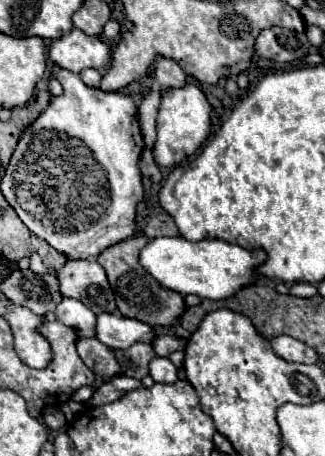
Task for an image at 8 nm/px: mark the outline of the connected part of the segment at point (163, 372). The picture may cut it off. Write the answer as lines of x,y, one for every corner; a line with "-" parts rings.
156,357
150,361
150,377
156,383
174,383
178,379
176,367
168,357

